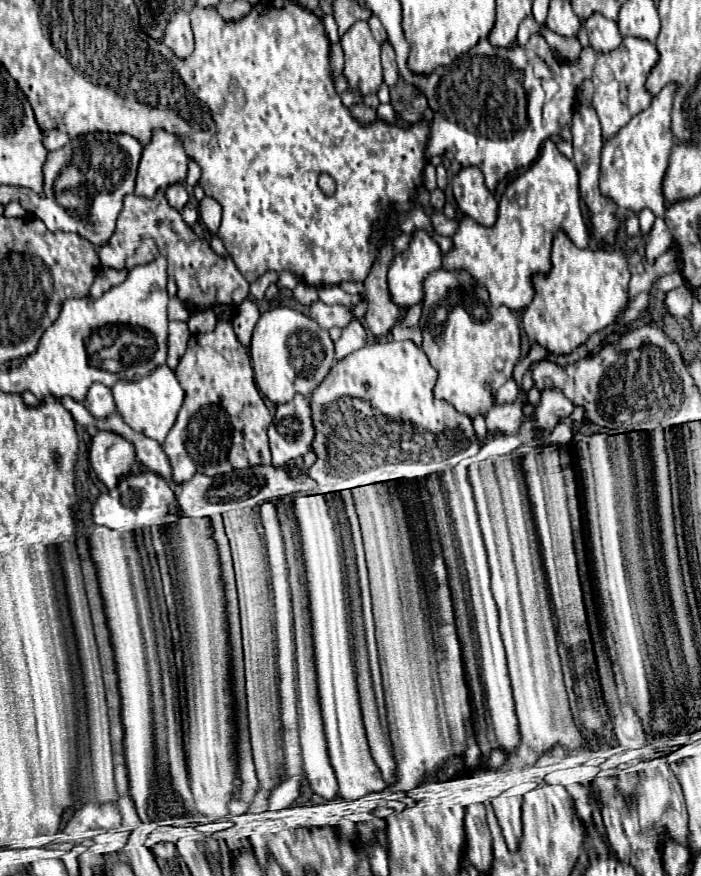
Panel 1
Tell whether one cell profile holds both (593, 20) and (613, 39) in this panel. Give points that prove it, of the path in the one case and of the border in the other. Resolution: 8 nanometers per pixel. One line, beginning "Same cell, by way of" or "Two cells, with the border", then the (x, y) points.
Same cell, by way of (602, 22)

